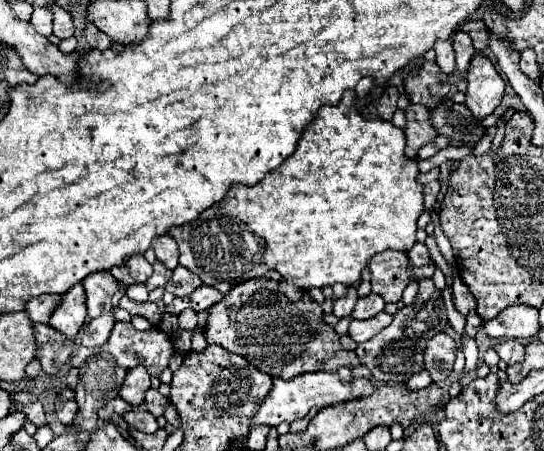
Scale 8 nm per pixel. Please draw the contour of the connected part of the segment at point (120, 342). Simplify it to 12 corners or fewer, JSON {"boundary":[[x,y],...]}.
{"boundary":[[115,322],[105,350],[123,368],[159,376],[173,342],[159,328]]}

